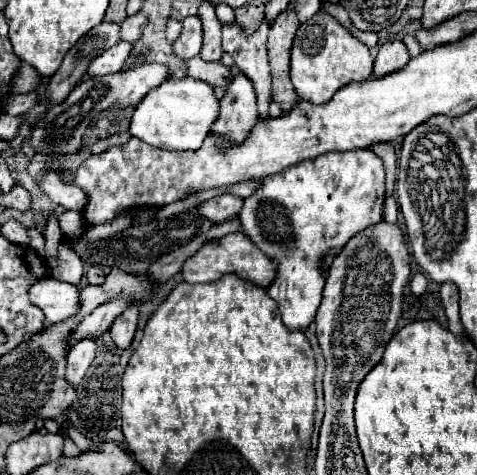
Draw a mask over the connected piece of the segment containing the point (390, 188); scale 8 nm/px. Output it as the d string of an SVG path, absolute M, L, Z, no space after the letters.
M379 142L369 146L369 150L373 150L379 158L382 158L385 169L385 194L392 196L394 193L397 172L397 157L395 150L386 142Z

